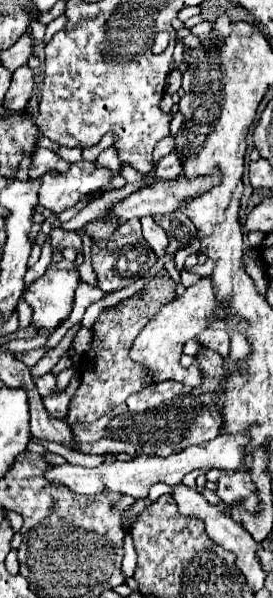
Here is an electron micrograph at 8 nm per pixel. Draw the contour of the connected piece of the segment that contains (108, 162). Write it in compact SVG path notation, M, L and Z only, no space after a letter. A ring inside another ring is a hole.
M109 147L109 149L105 149L105 151L97 157L95 163L99 163L99 165L111 169L111 171L117 175L119 169L121 169L121 159L119 159L119 151L117 151L117 147Z

